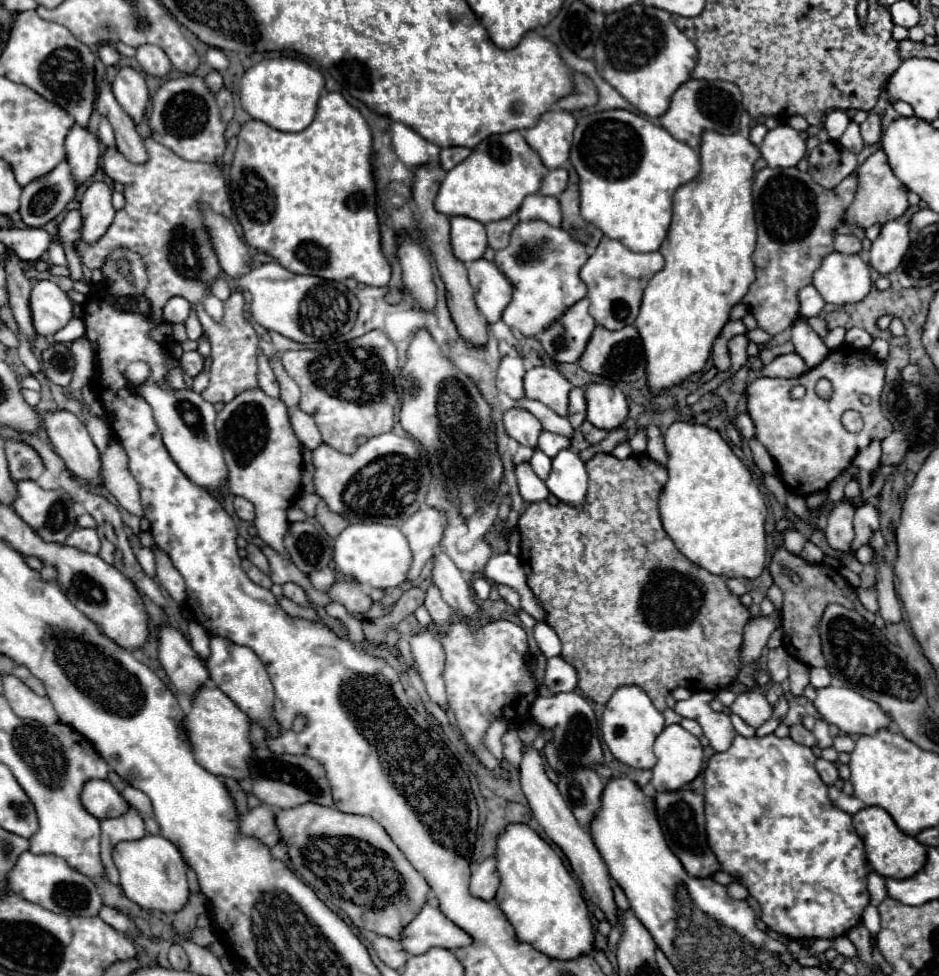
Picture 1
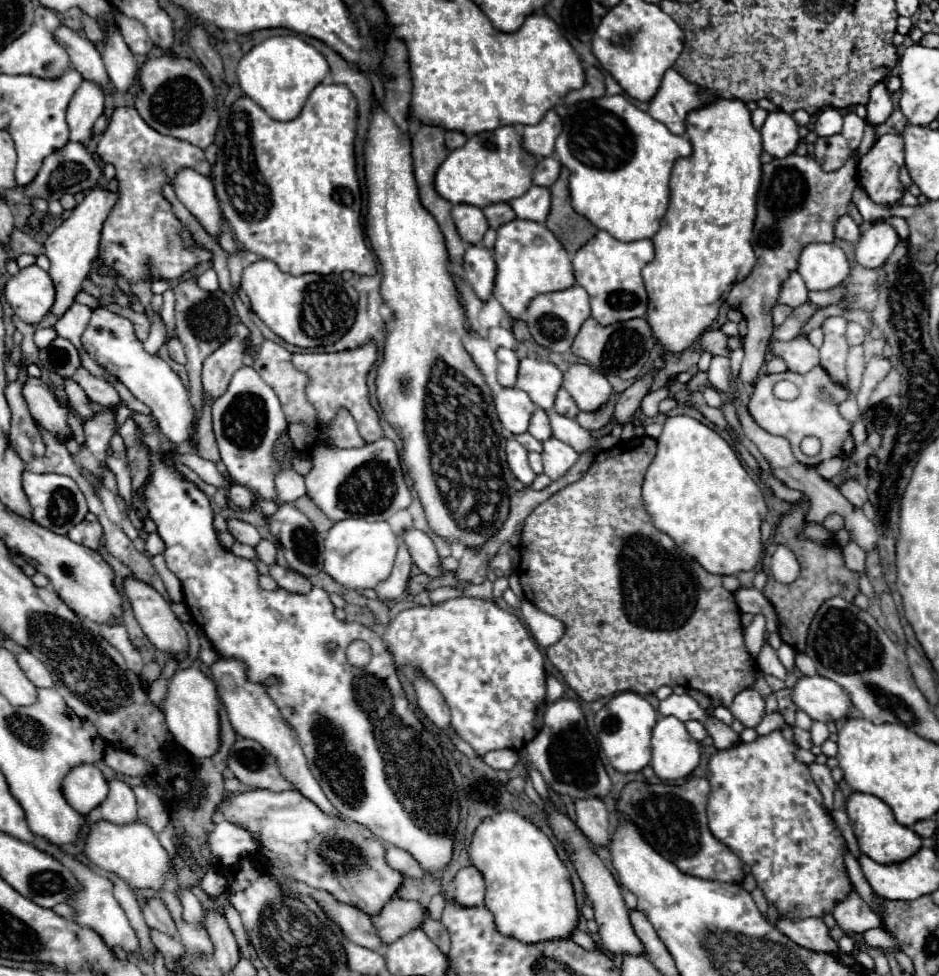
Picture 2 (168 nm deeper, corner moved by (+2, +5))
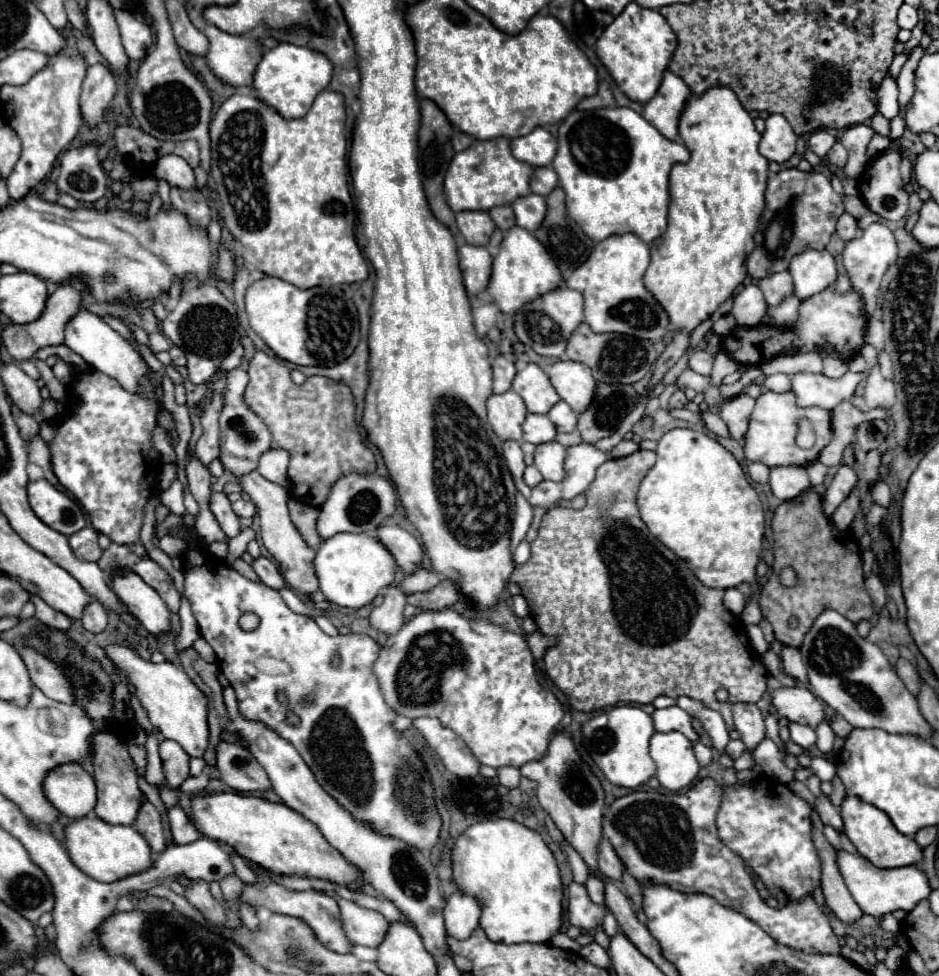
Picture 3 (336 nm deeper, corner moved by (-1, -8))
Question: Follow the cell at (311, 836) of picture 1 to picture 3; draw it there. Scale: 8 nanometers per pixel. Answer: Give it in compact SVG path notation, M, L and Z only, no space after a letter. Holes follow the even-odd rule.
M206 793L190 799L190 823L208 839L228 843L244 859L270 869L276 875L316 877L358 889L360 873L352 867L322 835L304 819L282 803L240 795L240 793Z

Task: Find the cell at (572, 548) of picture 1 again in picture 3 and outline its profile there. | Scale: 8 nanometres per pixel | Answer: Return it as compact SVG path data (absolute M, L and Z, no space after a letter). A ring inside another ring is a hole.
M636 451L634 455L622 457L622 459L610 459L606 463L602 463L596 471L596 479L592 481L592 485L586 491L586 505L582 509L568 509L568 507L552 507L550 511L546 511L546 515L542 517L542 525L538 529L538 537L532 541L532 557L524 563L514 567L514 573L510 575L510 581L516 583L522 589L522 595L526 597L526 601L530 599L530 613L538 625L538 631L542 635L550 635L556 637L556 645L548 647L544 653L544 665L546 665L546 675L552 679L552 683L568 697L568 703L572 709L576 711L584 711L584 713L592 713L594 709L602 709L606 705L616 705L616 703L652 703L658 695L666 695L672 699L678 699L682 695L688 695L692 699L700 699L706 707L712 707L714 711L720 711L728 731L734 729L734 721L732 721L732 711L730 707L734 703L756 703L759 701L767 690L768 671L762 663L762 659L756 655L754 649L750 649L748 637L744 635L744 641L738 633L742 633L742 627L738 623L738 619L726 611L726 607L722 605L722 597L724 591L722 589L710 589L704 587L688 569L688 565L676 557L668 547L664 547L656 537L652 537L652 533L646 529L644 521L638 515L638 505L636 505L636 493L638 493L638 485L644 479L644 475L652 469L652 465L656 463L656 453L654 451ZM724 687L728 691L728 703L718 703L716 701L716 689Z

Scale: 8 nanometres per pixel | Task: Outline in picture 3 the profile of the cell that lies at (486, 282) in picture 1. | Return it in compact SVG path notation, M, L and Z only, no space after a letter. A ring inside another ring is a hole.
M464 243L458 249L458 257L460 257L460 271L464 275L464 285L468 293L472 295L486 289L488 275L492 271L492 255L488 253L488 249Z

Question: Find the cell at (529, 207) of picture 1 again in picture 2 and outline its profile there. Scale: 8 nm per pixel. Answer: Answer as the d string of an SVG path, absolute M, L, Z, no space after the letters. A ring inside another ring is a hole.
M531 186L527 194L521 198L513 198L509 206L515 210L517 218L533 220L533 222L545 222L551 210L551 192L549 188Z

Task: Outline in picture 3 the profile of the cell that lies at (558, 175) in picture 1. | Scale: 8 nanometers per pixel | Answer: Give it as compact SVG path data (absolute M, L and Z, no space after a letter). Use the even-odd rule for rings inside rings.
M550 165L546 167L536 167L530 179L530 191L536 195L546 197L554 187L556 187L558 179L556 179L556 171L552 171Z

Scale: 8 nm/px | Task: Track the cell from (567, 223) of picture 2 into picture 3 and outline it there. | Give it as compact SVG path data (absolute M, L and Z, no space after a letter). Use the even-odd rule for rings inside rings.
M556 187L548 197L546 197L546 205L548 205L548 211L546 211L546 217L542 221L542 225L534 231L534 237L546 247L548 255L554 259L554 263L558 265L558 269L568 275L570 271L574 271L576 267L580 267L592 253L594 249L594 241L588 239L584 235L584 231L576 225L574 219L568 217L566 213L566 207L564 207L564 191L560 187Z

